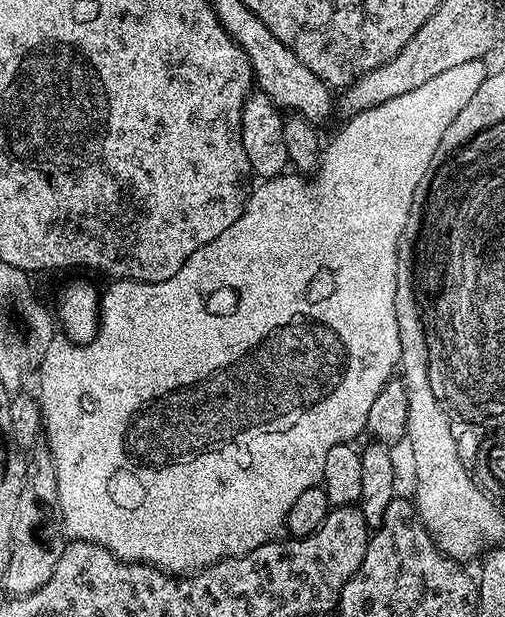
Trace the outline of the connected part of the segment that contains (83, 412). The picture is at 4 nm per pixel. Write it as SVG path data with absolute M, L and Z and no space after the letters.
M472 65L454 67L451 71L442 71L442 75L434 75L434 79L422 83L422 87L414 87L414 91L406 91L406 95L398 95L398 99L390 99L386 103L378 103L378 107L370 107L361 113L351 114L348 121L336 133L336 138L332 142L323 146L320 163L316 166L311 176L301 175L296 171L285 171L279 177L264 179L259 182L260 186L253 188L248 195L248 201L244 204L244 210L218 239L210 239L206 247L198 247L170 279L162 283L146 283L140 281L112 281L109 289L102 293L100 300L100 322L97 335L88 345L74 345L63 335L57 335L46 347L44 358L40 360L38 374L40 373L40 393L38 400L40 403L40 416L42 418L42 433L46 438L48 450L52 453L52 462L58 481L58 516L62 522L62 529L69 538L78 541L93 541L95 545L100 545L103 549L108 549L116 557L121 557L123 561L139 561L146 565L152 565L156 569L169 575L191 575L201 569L207 569L214 561L221 561L223 557L242 557L244 554L254 551L254 547L262 547L268 541L277 540L278 534L284 529L286 515L290 515L290 507L294 504L294 499L302 495L310 487L321 484L324 475L324 464L326 454L330 447L355 442L359 433L365 432L364 424L366 415L370 415L370 406L374 399L378 399L378 391L386 387L386 383L393 380L400 364L400 344L398 343L398 319L394 319L394 287L396 286L396 276L398 275L398 239L402 235L402 227L406 227L406 219L410 211L414 208L412 201L416 197L416 188L425 184L430 170L434 165L434 151L438 151L438 143L442 143L442 135L446 127L456 116L466 103L474 95L474 88L466 87L464 81L472 77L474 71Z

